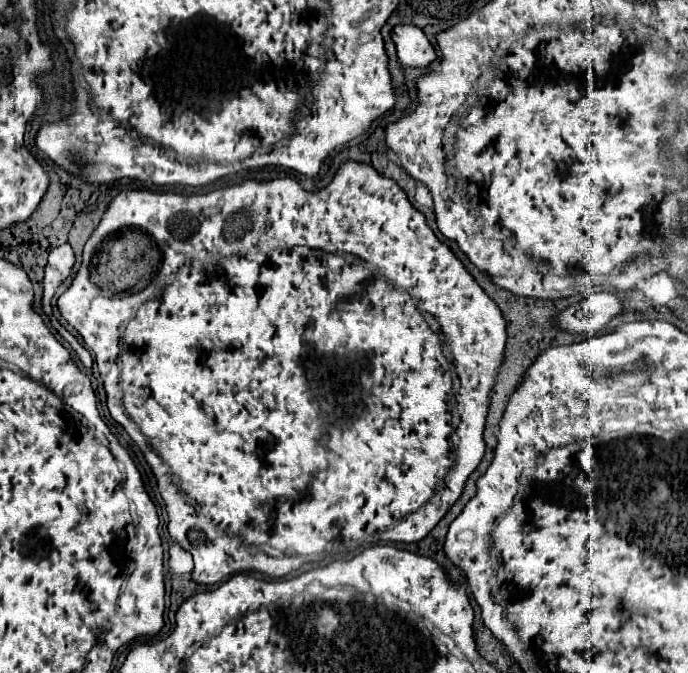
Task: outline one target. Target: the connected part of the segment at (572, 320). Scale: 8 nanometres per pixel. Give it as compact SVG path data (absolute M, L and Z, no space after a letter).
M611 292L587 296L583 302L569 306L559 314L559 328L575 334L593 336L601 332L615 316L623 312L623 302Z

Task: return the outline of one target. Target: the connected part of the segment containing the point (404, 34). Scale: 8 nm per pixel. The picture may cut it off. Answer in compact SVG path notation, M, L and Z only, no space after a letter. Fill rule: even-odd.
M407 24L407 26L395 26L393 28L393 42L397 48L399 62L409 68L429 68L435 60L437 54L423 34L421 28Z

